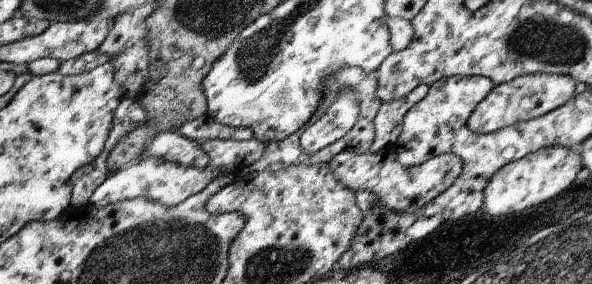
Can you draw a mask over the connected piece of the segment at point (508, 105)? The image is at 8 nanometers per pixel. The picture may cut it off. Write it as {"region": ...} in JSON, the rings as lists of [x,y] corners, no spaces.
{"region":[[[557,73],[519,75],[508,83],[501,83],[492,88],[492,92],[472,112],[468,127],[476,133],[492,133],[547,115],[568,103],[574,97],[573,94],[575,94],[575,79],[572,76]]]}

